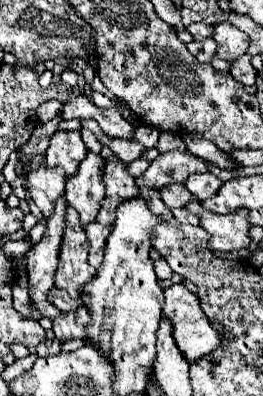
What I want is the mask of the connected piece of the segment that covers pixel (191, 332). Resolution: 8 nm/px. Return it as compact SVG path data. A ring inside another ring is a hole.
M176 283L176 285L172 285L172 287L168 287L164 291L164 299L166 299L166 303L164 303L164 319L168 319L172 323L174 341L176 341L178 349L182 351L182 355L188 361L202 359L204 355L212 353L220 345L220 333L214 327L210 327L210 321L202 313L198 297L192 291L188 291L182 283Z

